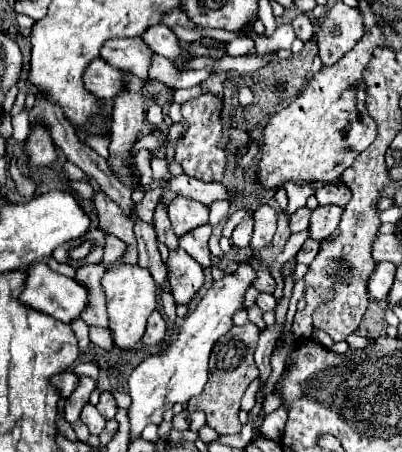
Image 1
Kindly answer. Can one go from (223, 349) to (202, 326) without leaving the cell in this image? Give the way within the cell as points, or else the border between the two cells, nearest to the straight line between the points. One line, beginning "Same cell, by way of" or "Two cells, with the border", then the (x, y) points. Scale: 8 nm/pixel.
Two cells, with the border (186, 405), (190, 398), (199, 396), (202, 390), (204, 390), (204, 386), (208, 381), (209, 359), (214, 344), (223, 335), (226, 335), (233, 326)

